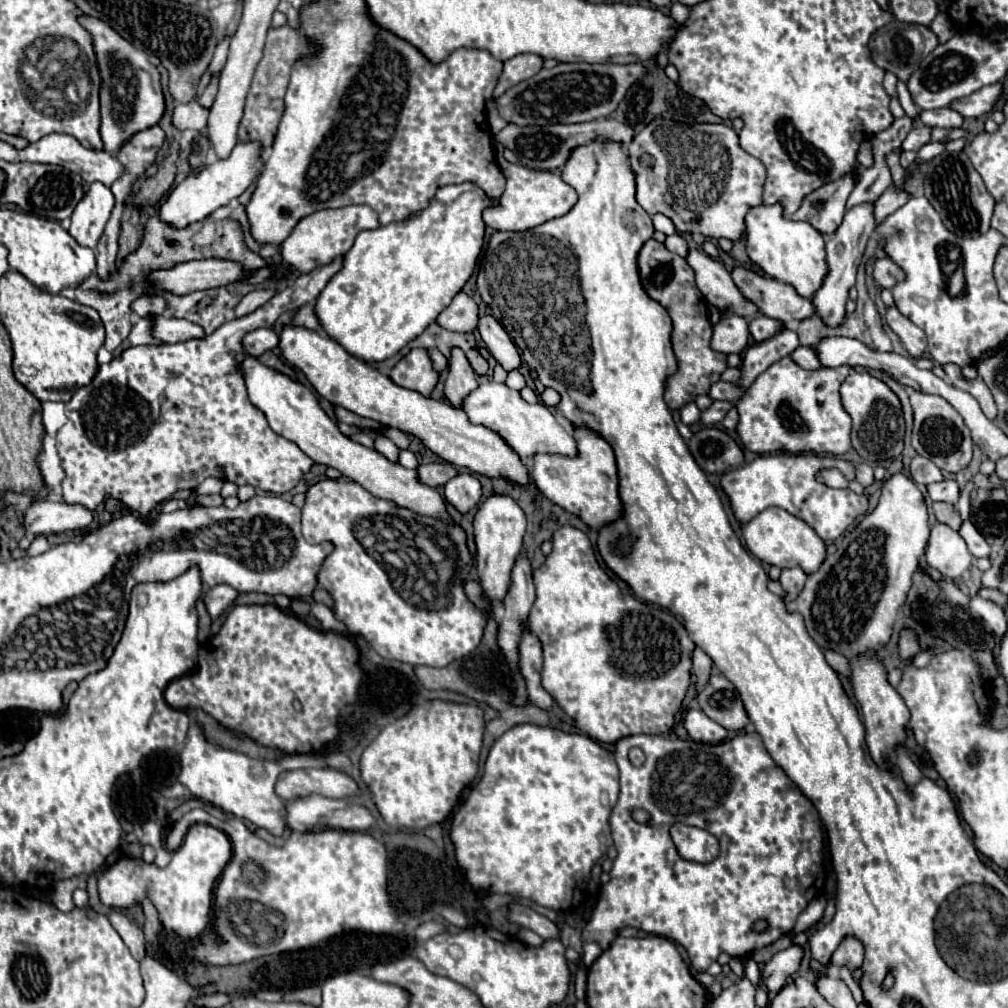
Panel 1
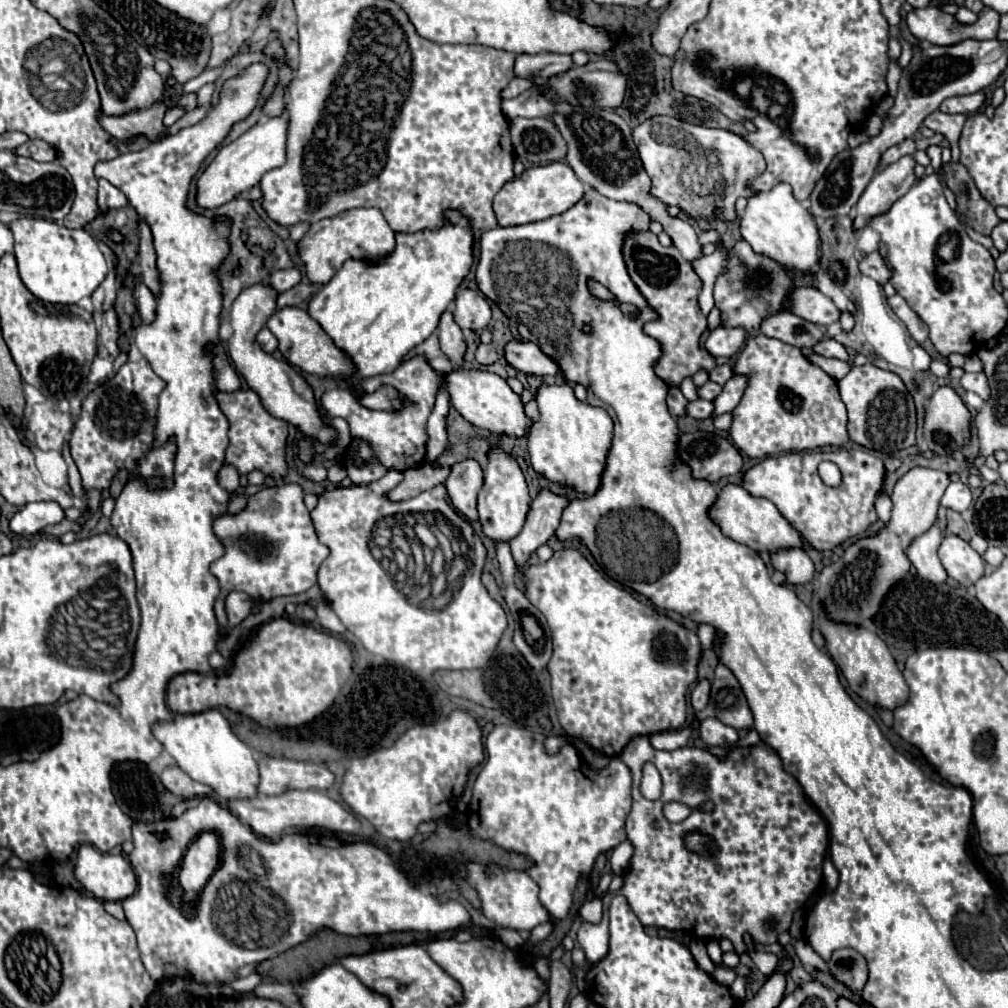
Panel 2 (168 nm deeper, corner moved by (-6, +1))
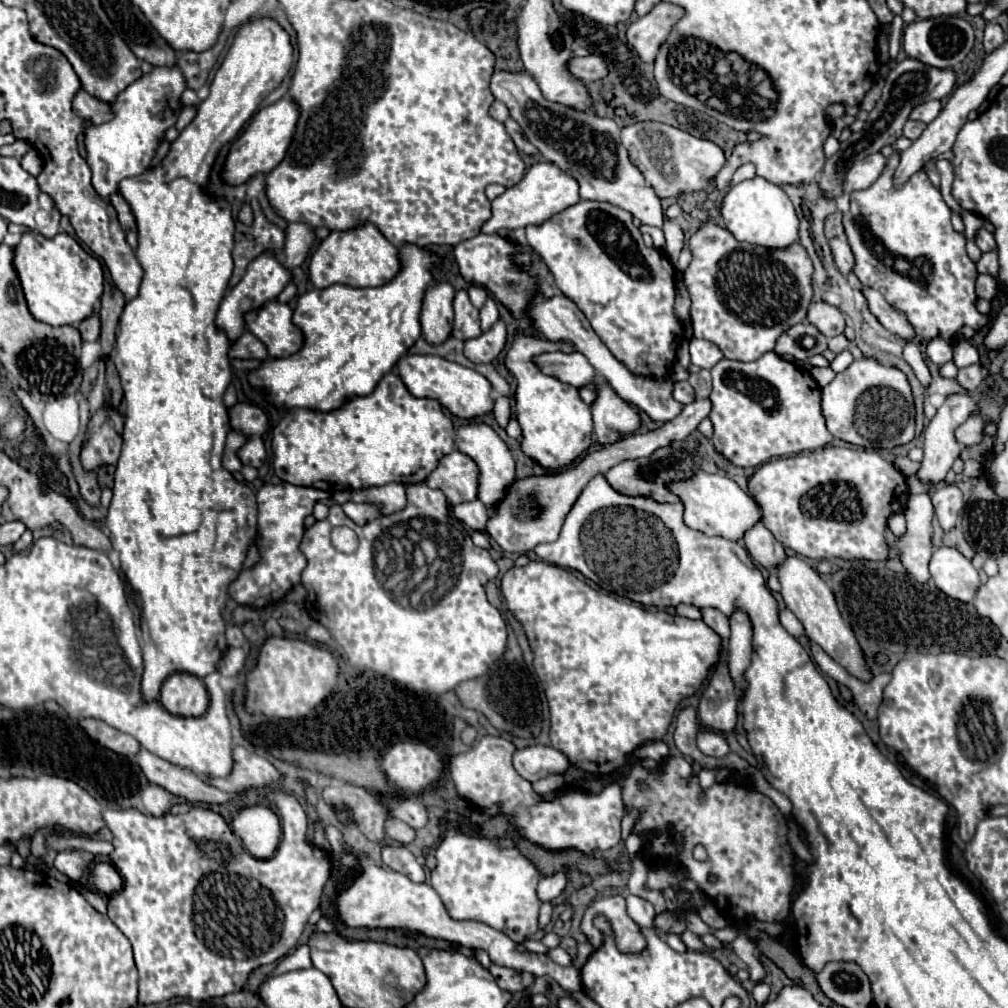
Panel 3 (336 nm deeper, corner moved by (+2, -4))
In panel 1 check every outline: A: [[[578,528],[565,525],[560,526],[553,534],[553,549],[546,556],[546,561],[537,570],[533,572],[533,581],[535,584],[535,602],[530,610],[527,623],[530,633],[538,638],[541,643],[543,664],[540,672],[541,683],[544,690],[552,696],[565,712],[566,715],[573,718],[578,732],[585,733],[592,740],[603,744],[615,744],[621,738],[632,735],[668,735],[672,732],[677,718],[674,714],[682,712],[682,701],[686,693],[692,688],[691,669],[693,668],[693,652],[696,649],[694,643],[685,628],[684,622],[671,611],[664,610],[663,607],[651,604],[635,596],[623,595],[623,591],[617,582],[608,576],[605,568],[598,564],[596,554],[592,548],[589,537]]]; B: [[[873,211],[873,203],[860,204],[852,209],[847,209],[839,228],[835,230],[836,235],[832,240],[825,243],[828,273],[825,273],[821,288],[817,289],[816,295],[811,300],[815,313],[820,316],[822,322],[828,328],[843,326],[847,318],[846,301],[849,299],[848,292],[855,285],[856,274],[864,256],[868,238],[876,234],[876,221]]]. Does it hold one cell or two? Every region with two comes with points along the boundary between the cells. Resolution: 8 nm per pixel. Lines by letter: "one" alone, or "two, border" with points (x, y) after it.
A: one
B: one

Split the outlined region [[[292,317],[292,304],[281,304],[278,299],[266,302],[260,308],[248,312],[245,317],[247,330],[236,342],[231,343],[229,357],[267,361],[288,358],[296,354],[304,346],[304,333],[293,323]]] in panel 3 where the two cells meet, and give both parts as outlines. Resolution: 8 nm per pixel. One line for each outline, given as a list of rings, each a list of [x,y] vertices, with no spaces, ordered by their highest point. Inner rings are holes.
[[[278,299],[266,302],[260,308],[246,314],[246,328],[265,344],[268,350],[268,359],[288,358],[299,352],[304,346],[304,333],[293,323],[292,317],[292,304],[281,304]]]
[[[247,329],[236,342],[231,343],[229,357],[235,359],[245,358],[246,360],[253,358],[267,361],[268,350],[265,344]]]

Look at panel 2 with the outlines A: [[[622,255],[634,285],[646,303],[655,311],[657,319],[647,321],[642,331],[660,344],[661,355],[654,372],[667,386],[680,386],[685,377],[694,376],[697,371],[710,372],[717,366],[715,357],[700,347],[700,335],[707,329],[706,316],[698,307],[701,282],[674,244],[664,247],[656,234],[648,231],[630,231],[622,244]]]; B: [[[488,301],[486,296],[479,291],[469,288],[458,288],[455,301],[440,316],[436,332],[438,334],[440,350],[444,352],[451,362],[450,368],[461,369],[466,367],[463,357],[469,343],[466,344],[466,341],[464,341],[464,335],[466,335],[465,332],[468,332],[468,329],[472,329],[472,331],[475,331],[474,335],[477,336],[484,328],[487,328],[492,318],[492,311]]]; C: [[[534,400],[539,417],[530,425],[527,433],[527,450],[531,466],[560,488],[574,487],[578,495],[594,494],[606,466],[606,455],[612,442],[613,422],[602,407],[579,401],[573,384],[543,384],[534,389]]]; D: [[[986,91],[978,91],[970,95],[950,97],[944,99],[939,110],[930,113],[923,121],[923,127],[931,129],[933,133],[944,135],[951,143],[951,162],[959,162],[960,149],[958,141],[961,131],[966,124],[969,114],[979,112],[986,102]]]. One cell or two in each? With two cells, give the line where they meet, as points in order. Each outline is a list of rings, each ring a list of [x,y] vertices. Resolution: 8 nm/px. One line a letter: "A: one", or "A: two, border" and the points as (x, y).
A: one
B: two, border (452, 305), (453, 319), (465, 331)
C: one
D: two, border (939, 111), (954, 113), (968, 114)

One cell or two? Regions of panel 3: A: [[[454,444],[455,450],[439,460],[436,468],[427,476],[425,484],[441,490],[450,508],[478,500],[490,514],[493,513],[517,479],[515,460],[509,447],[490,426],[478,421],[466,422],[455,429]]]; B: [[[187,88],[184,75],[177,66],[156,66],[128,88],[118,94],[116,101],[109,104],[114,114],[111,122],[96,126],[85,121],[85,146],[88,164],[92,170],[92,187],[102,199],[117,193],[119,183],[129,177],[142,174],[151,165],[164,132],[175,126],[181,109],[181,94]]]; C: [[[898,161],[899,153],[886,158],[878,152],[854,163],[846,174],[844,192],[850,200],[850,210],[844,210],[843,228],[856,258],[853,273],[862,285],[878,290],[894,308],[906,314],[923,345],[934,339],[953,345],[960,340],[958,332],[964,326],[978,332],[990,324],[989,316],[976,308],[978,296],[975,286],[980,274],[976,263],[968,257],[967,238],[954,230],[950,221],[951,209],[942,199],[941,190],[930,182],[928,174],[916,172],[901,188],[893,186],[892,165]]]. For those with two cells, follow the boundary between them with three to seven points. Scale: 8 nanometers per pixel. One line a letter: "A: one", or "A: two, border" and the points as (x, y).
A: two, border (455, 450), (458, 449), (465, 453), (477, 467), (477, 499)
B: one
C: two, border (888, 157), (889, 162), (884, 170), (868, 187), (853, 190), (846, 196)

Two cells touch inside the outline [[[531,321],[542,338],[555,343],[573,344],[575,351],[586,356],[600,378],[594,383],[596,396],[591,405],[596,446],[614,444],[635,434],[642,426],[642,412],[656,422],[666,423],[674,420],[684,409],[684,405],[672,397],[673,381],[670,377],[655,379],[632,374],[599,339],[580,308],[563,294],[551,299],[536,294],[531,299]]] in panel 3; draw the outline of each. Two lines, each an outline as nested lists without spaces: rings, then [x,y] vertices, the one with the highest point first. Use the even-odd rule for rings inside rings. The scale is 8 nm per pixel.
[[[536,294],[531,299],[531,321],[542,338],[555,343],[573,344],[575,351],[586,356],[598,378],[606,379],[623,400],[639,408],[639,411],[647,414],[652,420],[662,423],[670,422],[684,409],[684,405],[672,397],[673,381],[670,377],[655,379],[632,374],[599,339],[580,308],[563,294],[553,296],[551,299]]]
[[[598,379],[594,384],[596,396],[591,405],[594,444],[603,447],[635,434],[642,426],[639,408],[623,400],[606,379]]]

